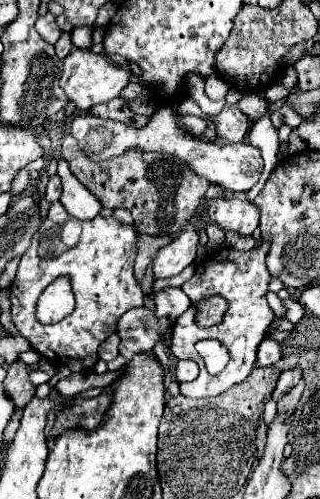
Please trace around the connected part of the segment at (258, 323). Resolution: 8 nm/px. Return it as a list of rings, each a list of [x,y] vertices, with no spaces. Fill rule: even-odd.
[[[261,244],[255,250],[249,252],[239,252],[233,248],[223,248],[215,254],[211,254],[207,260],[203,260],[197,266],[197,274],[193,274],[191,280],[187,280],[181,288],[183,292],[189,296],[191,304],[199,304],[201,300],[209,298],[209,296],[221,296],[227,300],[229,308],[223,314],[223,320],[215,326],[211,326],[211,330],[197,330],[197,322],[193,320],[197,316],[197,310],[191,306],[185,314],[181,314],[175,322],[173,328],[173,340],[171,340],[171,352],[177,358],[189,358],[195,360],[201,368],[199,376],[193,382],[181,384],[181,394],[187,398],[211,398],[217,394],[223,394],[225,390],[229,390],[231,386],[235,386],[237,382],[243,382],[253,366],[255,366],[255,352],[257,346],[261,342],[261,338],[265,338],[267,328],[273,320],[273,310],[269,308],[267,300],[263,298],[267,294],[267,284],[271,280],[271,274],[265,266],[265,256],[267,256],[269,244]],[[203,338],[215,338],[219,340],[223,346],[227,346],[229,352],[229,364],[217,374],[211,376],[205,366],[201,356],[195,350],[195,342],[203,340]]]

